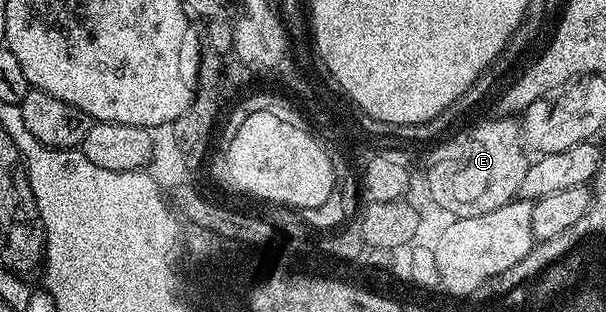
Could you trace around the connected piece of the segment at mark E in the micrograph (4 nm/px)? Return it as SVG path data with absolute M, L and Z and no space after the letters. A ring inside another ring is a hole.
M513 118L490 119L463 129L458 136L439 145L429 156L429 169L425 172L429 196L443 211L450 212L450 217L462 220L475 218L479 214L491 214L491 210L499 210L499 206L510 204L523 186L523 174L527 174L531 160L523 151L521 125Z

